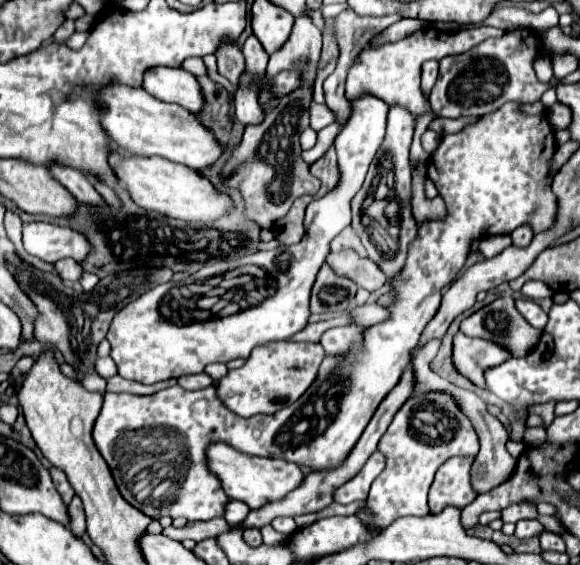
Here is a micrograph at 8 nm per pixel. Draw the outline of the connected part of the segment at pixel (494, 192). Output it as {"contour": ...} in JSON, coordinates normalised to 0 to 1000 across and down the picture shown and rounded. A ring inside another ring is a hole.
{"contour":[[[874,182],[853,200],[802,221],[791,235],[764,239],[757,260],[736,285],[736,317],[750,324],[757,349],[771,363],[771,381],[764,388],[733,388],[719,395],[719,423],[705,437],[698,473],[681,490],[674,490],[674,512],[681,519],[681,536],[667,543],[674,561],[629,582],[619,621],[598,625],[591,635],[560,628],[540,681],[505,717],[478,727],[474,735],[440,735],[429,742],[409,738],[374,706],[371,685],[319,692],[302,681],[253,703],[226,696],[181,696],[174,731],[160,752],[160,781],[174,809],[184,816],[212,883],[260,919],[274,919],[281,912],[316,912],[326,922],[360,922],[367,915],[384,915],[391,876],[384,873],[374,844],[353,827],[353,791],[374,781],[395,784],[426,805],[474,809],[533,823],[540,834],[584,823],[622,773],[653,713],[688,678],[695,657],[709,642],[709,621],[719,614],[740,561],[750,558],[760,540],[760,512],[774,504],[798,476],[812,448],[812,434],[840,416],[881,416],[884,405],[898,398],[912,398],[922,416],[957,398],[960,349],[950,338],[953,274],[940,274],[953,264],[957,235],[943,218],[943,200],[905,204],[898,196],[898,182]],[[253,805],[264,805],[264,819],[253,827],[233,827],[233,819],[247,816]]]}

